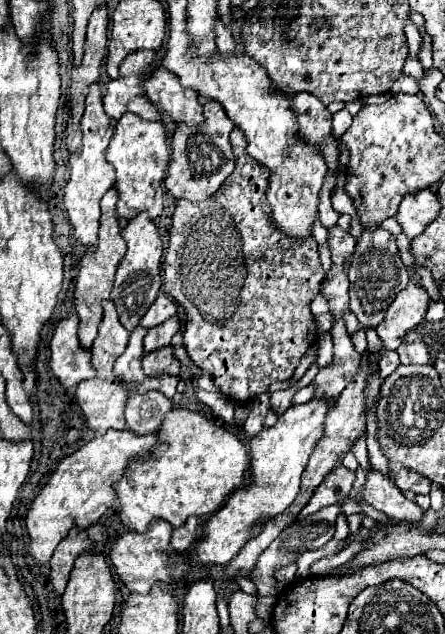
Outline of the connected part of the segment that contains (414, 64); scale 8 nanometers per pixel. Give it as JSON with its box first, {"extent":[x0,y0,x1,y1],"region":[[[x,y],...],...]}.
{"extent":[403,57,423,81],"region":[[[409,57],[407,63],[405,63],[405,71],[403,71],[403,73],[409,75],[409,77],[413,77],[415,81],[421,81],[421,77],[423,77],[423,67],[421,67],[421,63],[419,63],[417,59]]]}

